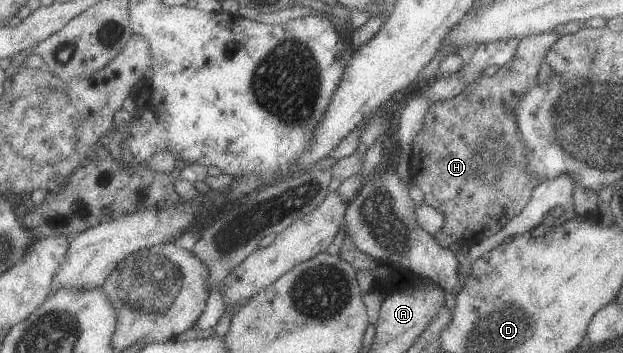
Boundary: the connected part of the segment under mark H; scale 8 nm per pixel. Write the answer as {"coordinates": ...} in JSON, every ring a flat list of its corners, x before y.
{"coordinates":[[555,31,524,37,518,43,513,57,506,64,499,67,497,73,493,74,492,77,486,77,482,74,475,78,471,84,465,85,462,92,457,94,453,99,445,100,441,103,433,103,428,107,423,127,419,132,419,150,417,150,417,144,415,144,415,142,411,144,411,156,409,156,409,160,411,160,410,182,414,182,419,191,423,194,423,204,428,205,430,208,437,210,440,214,443,214,443,227,440,229,440,232,437,232,437,235,433,236,434,240,442,248,447,249,453,242,466,247,471,243,477,243,485,238,488,238,489,236,492,236,495,232,497,232,497,230,500,230,509,220,511,220,511,218,514,218,517,214,519,214,519,212,521,212,521,210,527,205,535,186,538,186,539,181,537,181,531,174,525,173,525,152,522,148,520,139,516,136,517,124,514,120,514,113,512,111,514,105,520,100,520,95,526,89,537,83,540,63,544,60,549,48,559,38,560,35]]}

